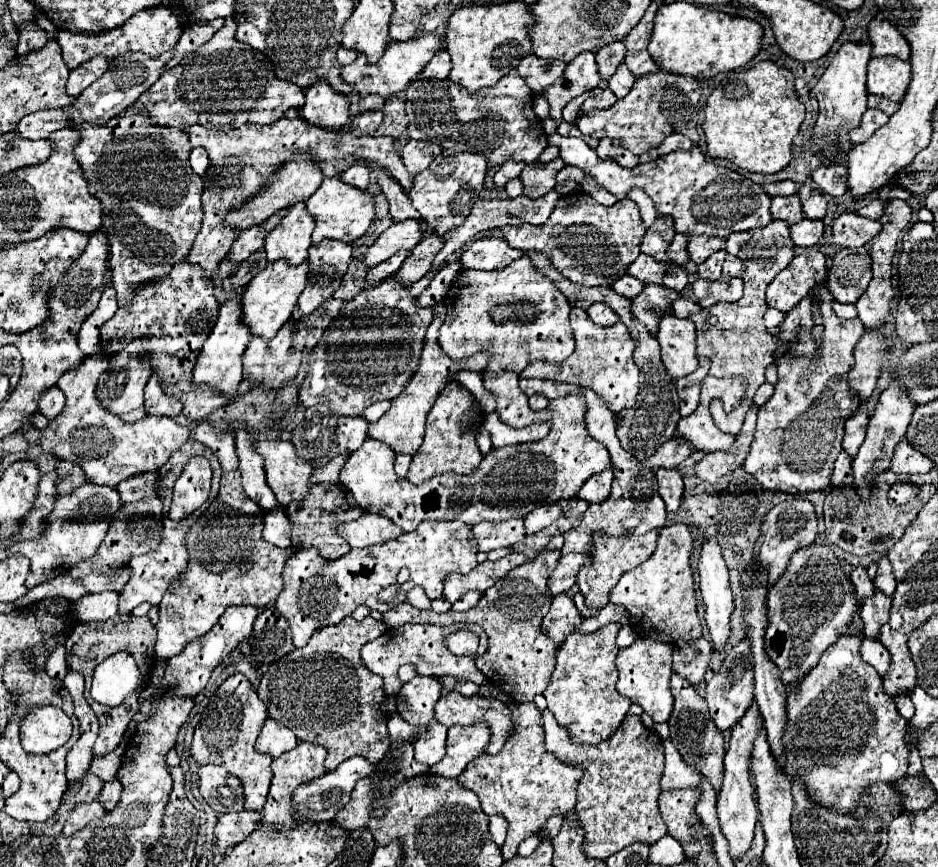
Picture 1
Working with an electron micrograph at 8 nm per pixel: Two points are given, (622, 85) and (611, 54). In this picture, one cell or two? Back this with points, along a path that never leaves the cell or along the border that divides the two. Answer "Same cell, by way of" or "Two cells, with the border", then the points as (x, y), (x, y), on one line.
Two cells, with the border (607, 82), (610, 80), (610, 77), (614, 75), (615, 70), (618, 70), (618, 67), (624, 62)

